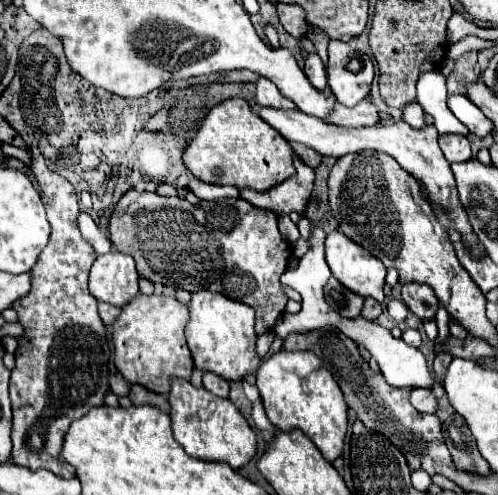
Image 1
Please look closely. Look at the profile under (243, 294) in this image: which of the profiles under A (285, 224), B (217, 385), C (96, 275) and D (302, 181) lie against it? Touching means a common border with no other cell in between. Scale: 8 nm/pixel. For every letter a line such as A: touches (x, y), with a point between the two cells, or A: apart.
A: touches (280, 233)
B: apart
C: touches (130, 256)
D: touches (259, 206)

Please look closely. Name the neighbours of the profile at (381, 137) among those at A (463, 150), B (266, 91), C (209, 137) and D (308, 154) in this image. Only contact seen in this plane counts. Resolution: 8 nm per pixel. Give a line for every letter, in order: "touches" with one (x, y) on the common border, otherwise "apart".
A: touches (442, 151)
B: touches (277, 107)
C: touches (273, 128)
D: touches (309, 147)

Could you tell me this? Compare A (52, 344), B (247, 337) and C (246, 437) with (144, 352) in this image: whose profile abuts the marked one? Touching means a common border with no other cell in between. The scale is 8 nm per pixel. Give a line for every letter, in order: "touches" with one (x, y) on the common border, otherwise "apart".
A: touches (111, 346)
B: touches (185, 338)
C: touches (175, 376)

